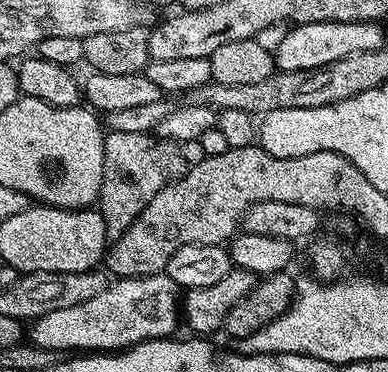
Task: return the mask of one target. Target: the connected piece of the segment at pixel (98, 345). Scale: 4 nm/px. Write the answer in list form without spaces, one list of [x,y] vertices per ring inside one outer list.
[[[145,275],[139,279],[118,279],[104,289],[104,293],[91,297],[80,305],[68,305],[68,309],[56,309],[52,313],[44,313],[33,320],[28,331],[29,342],[45,351],[59,353],[118,353],[123,349],[136,346],[137,343],[147,343],[149,339],[164,339],[175,334],[180,327],[180,288],[170,280],[170,276]]]

